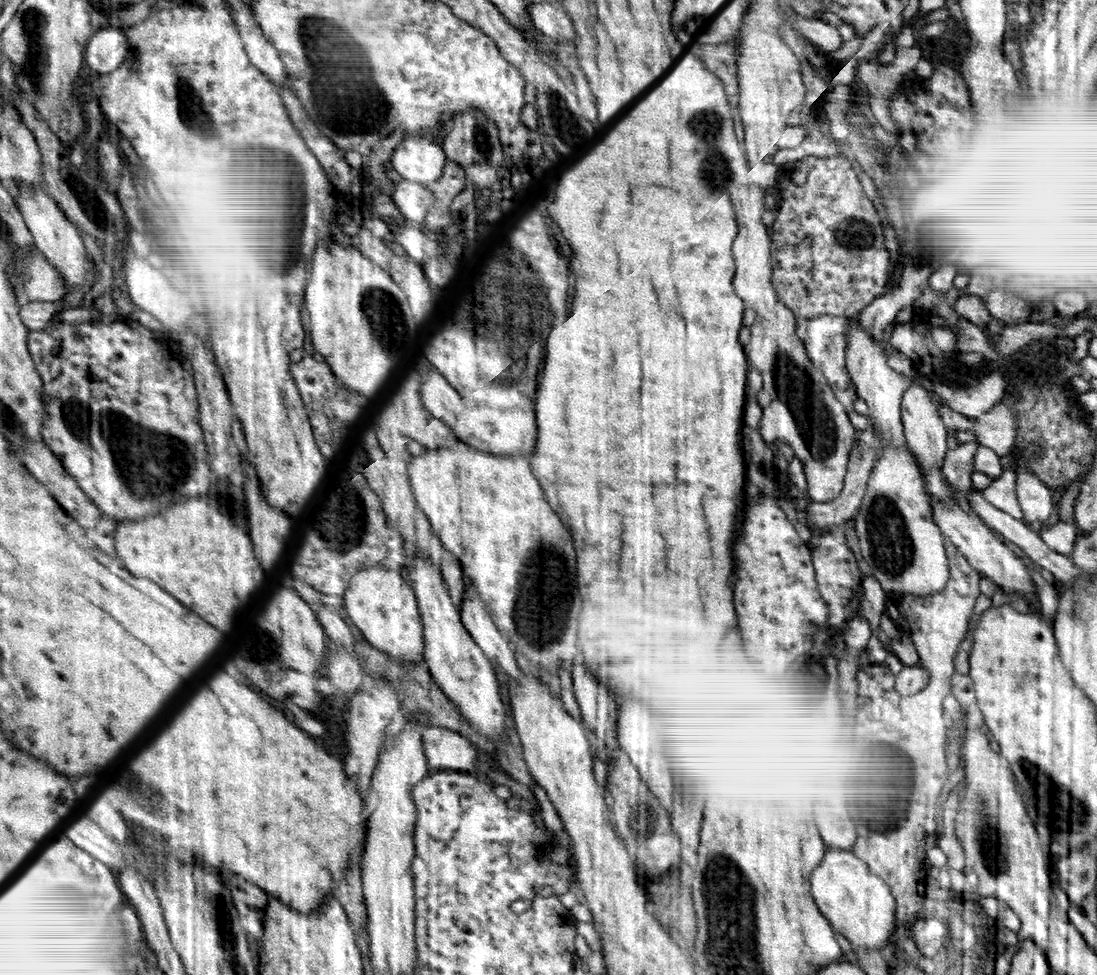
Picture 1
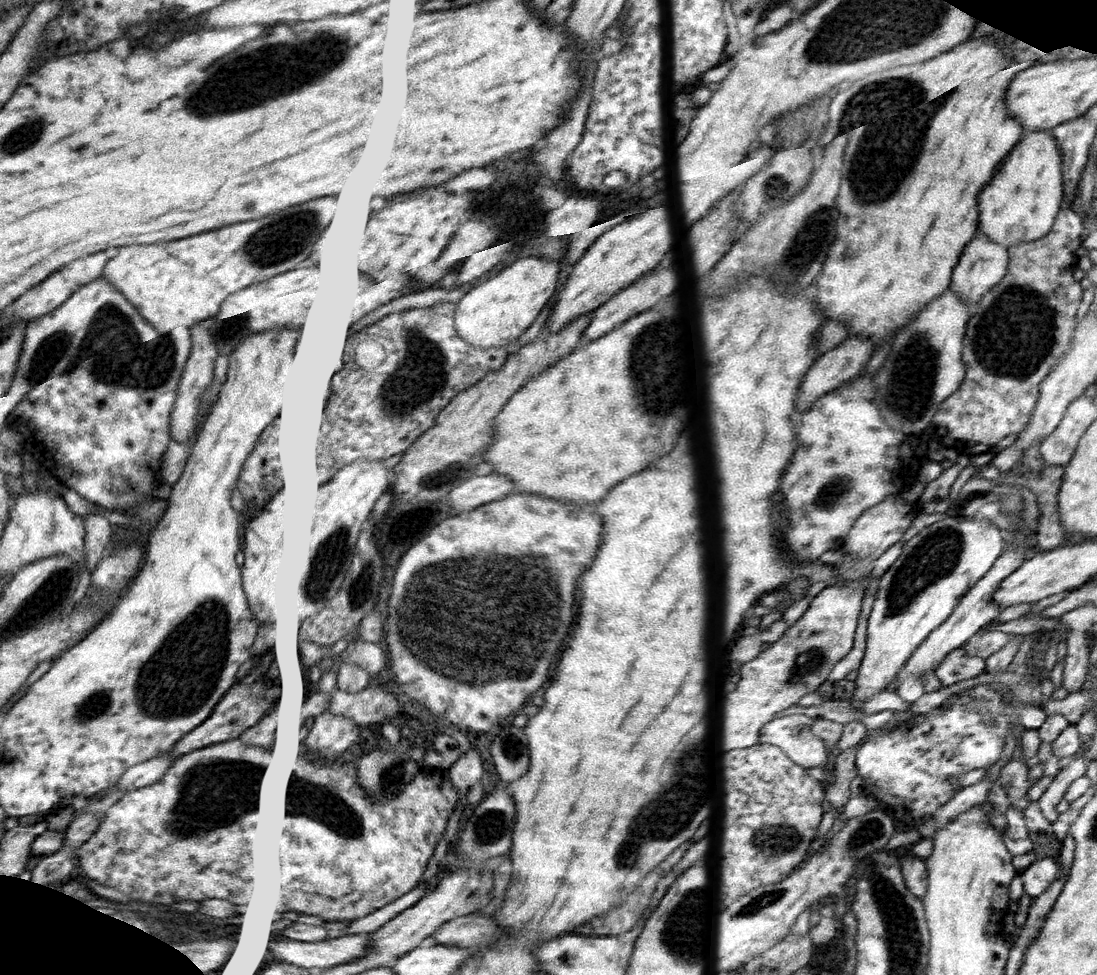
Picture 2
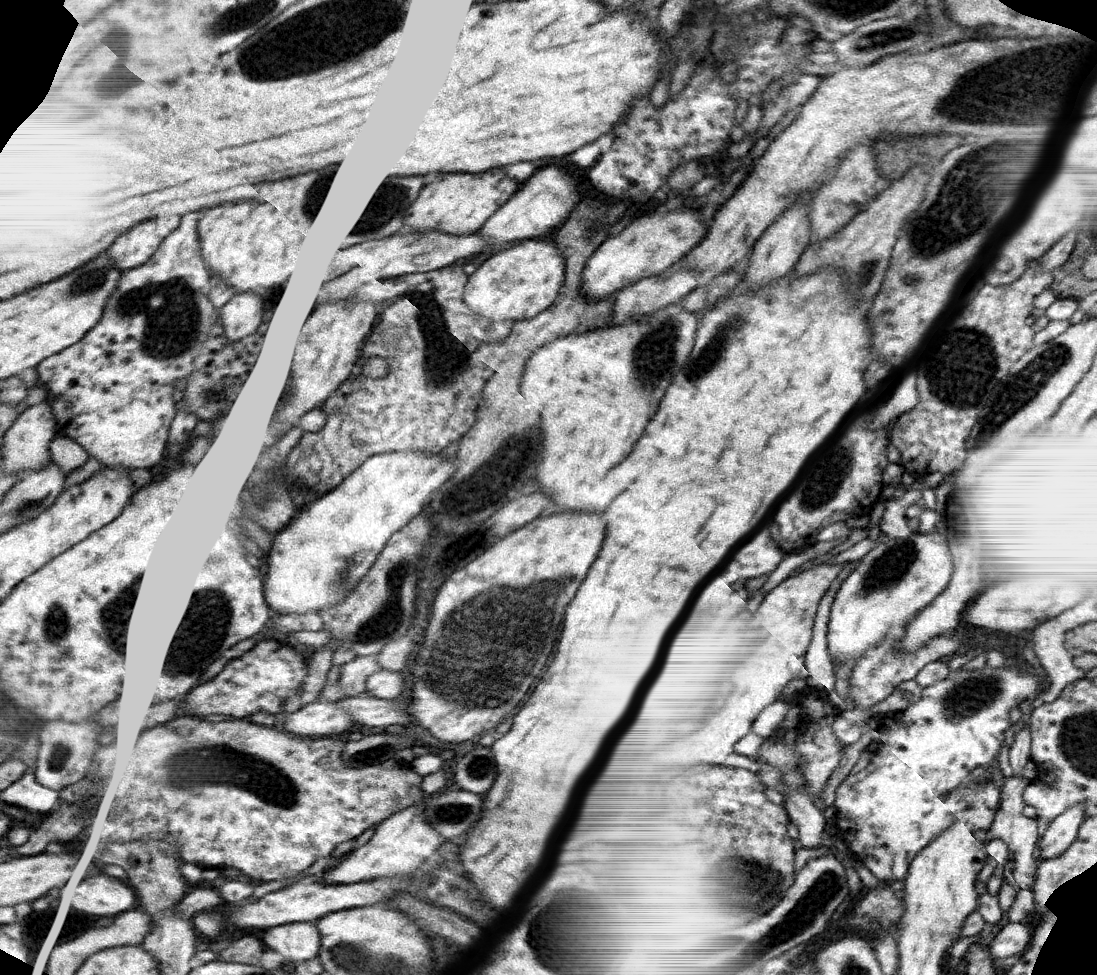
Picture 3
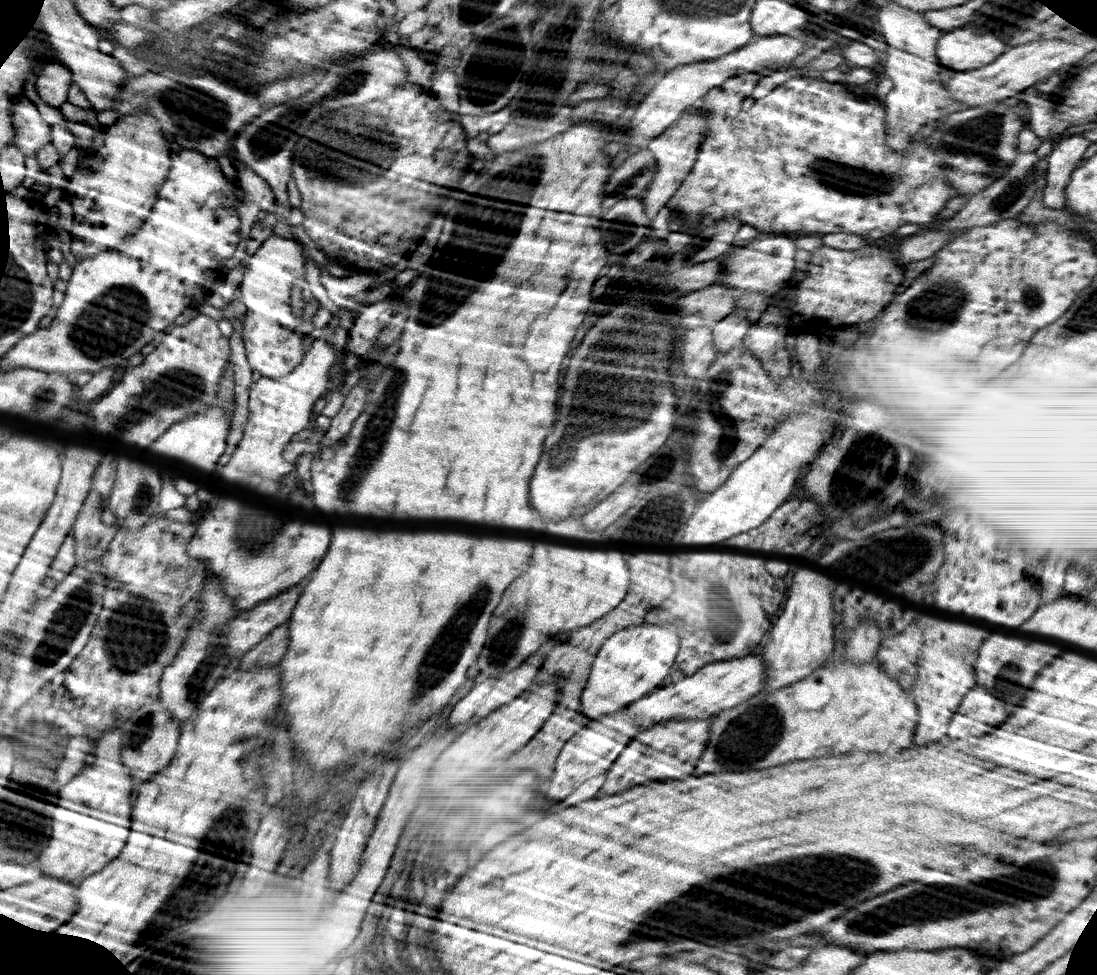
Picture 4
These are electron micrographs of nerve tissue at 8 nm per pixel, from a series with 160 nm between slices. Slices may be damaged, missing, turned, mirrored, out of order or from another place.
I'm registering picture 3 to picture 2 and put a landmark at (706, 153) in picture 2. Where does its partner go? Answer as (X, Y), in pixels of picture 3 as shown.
(791, 189)

